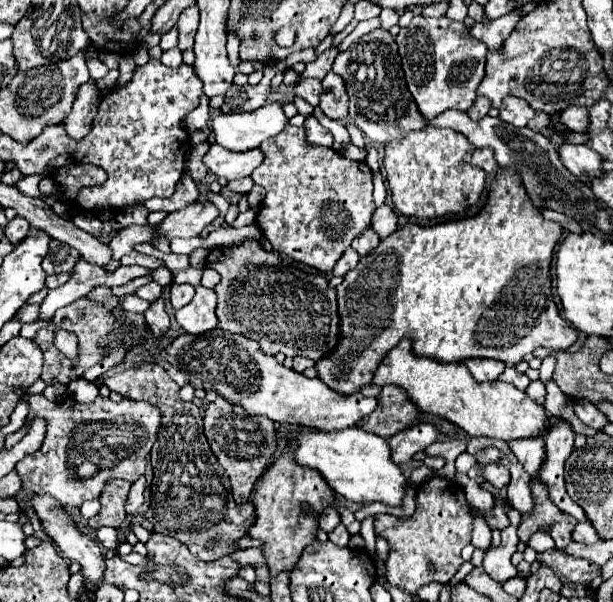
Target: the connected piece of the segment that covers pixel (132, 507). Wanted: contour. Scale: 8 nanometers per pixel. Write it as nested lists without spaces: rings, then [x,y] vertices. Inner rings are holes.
[[[142,476],[142,478],[138,478],[138,480],[132,484],[132,488],[130,488],[128,500],[126,500],[126,504],[124,504],[126,514],[136,514],[136,512],[138,512],[138,508],[140,508],[142,502],[144,502],[144,488],[146,488],[146,480],[144,480],[144,476]]]

